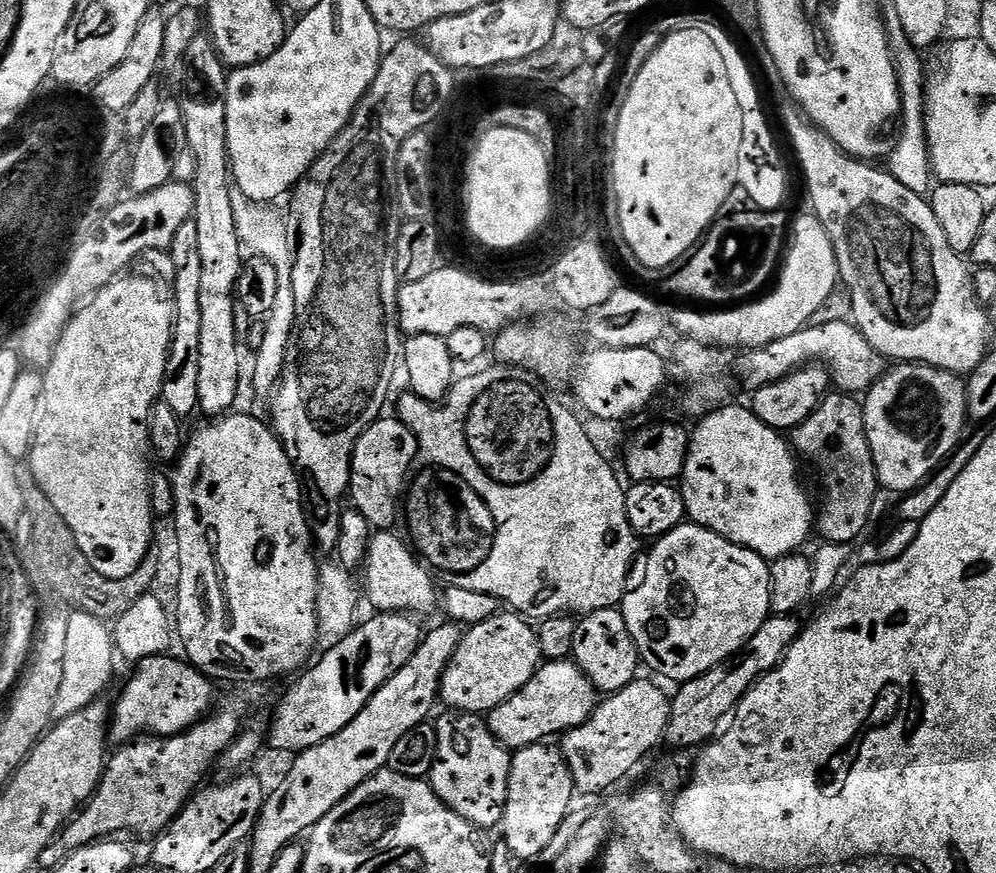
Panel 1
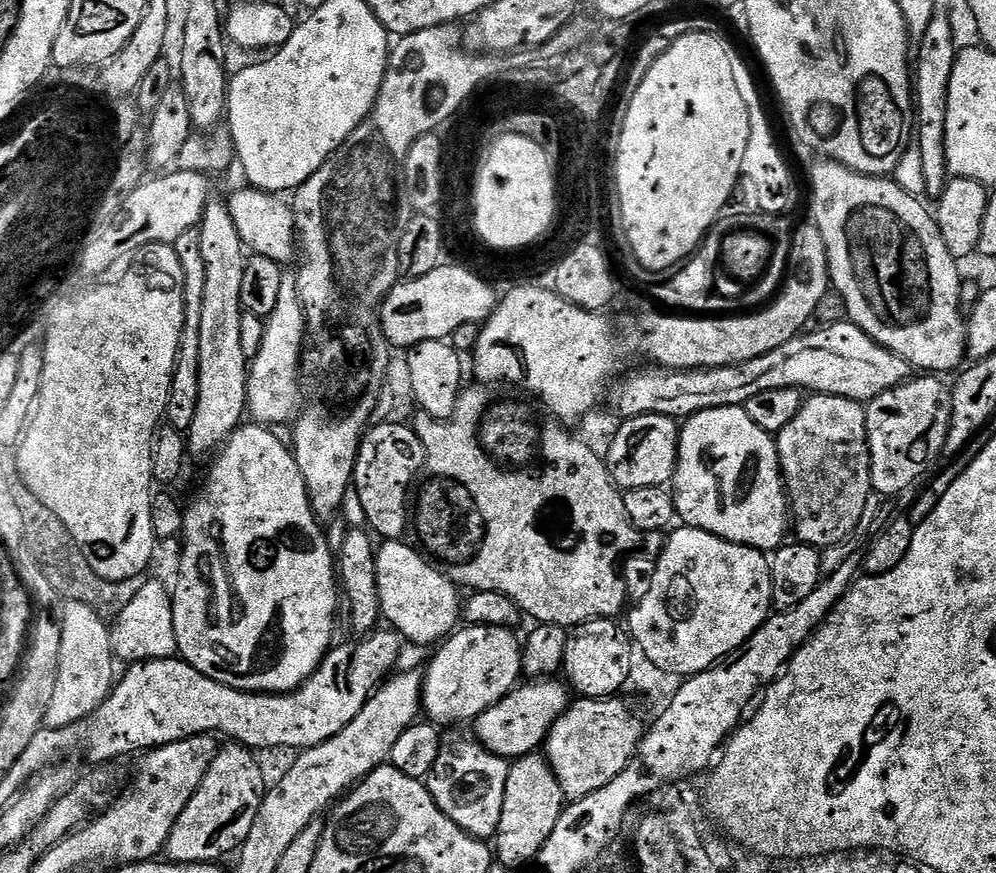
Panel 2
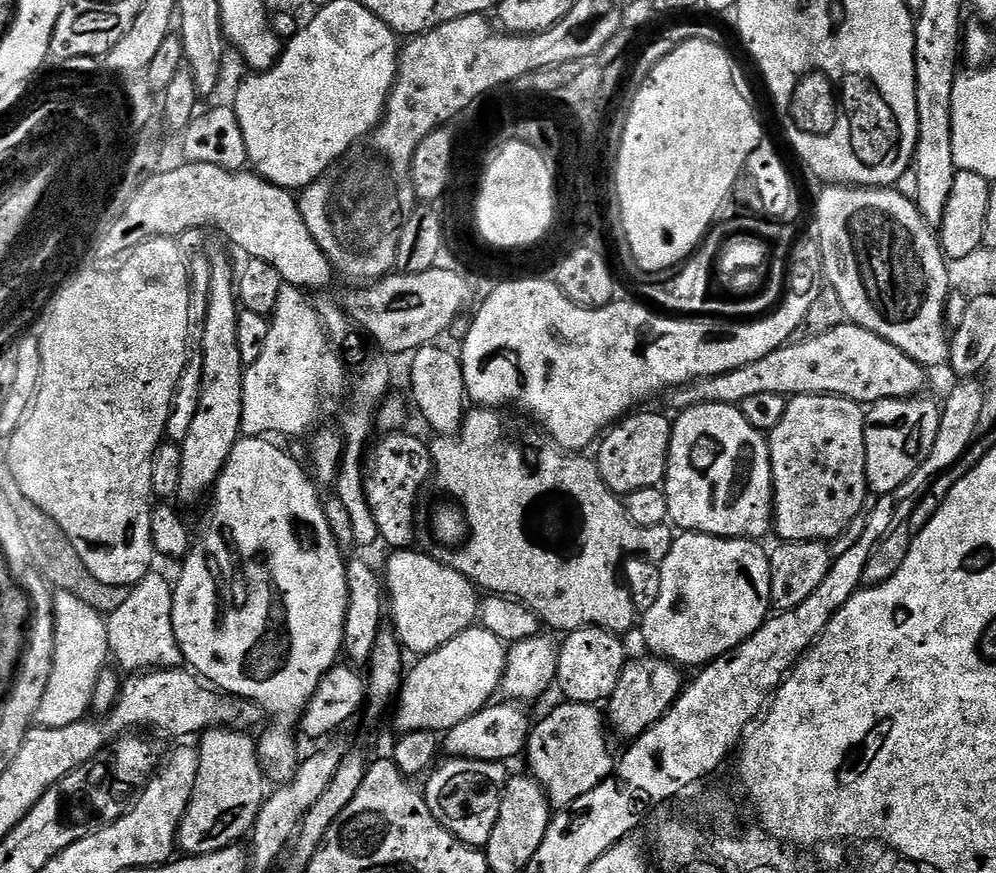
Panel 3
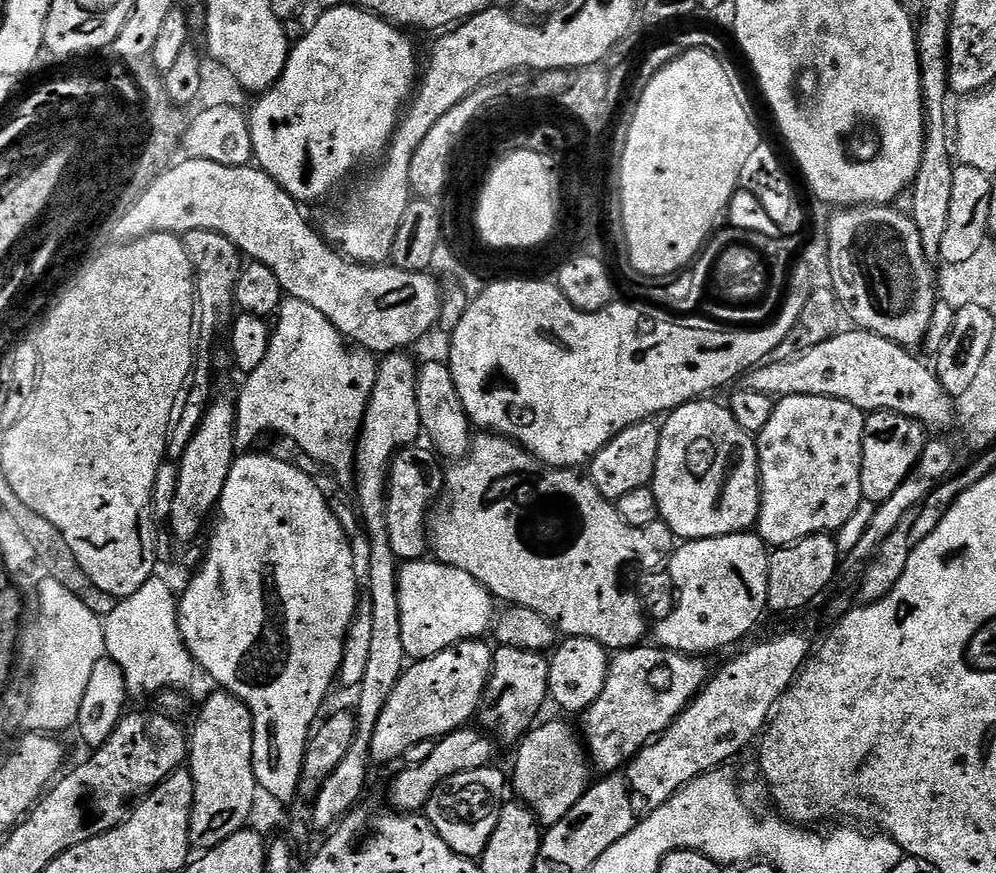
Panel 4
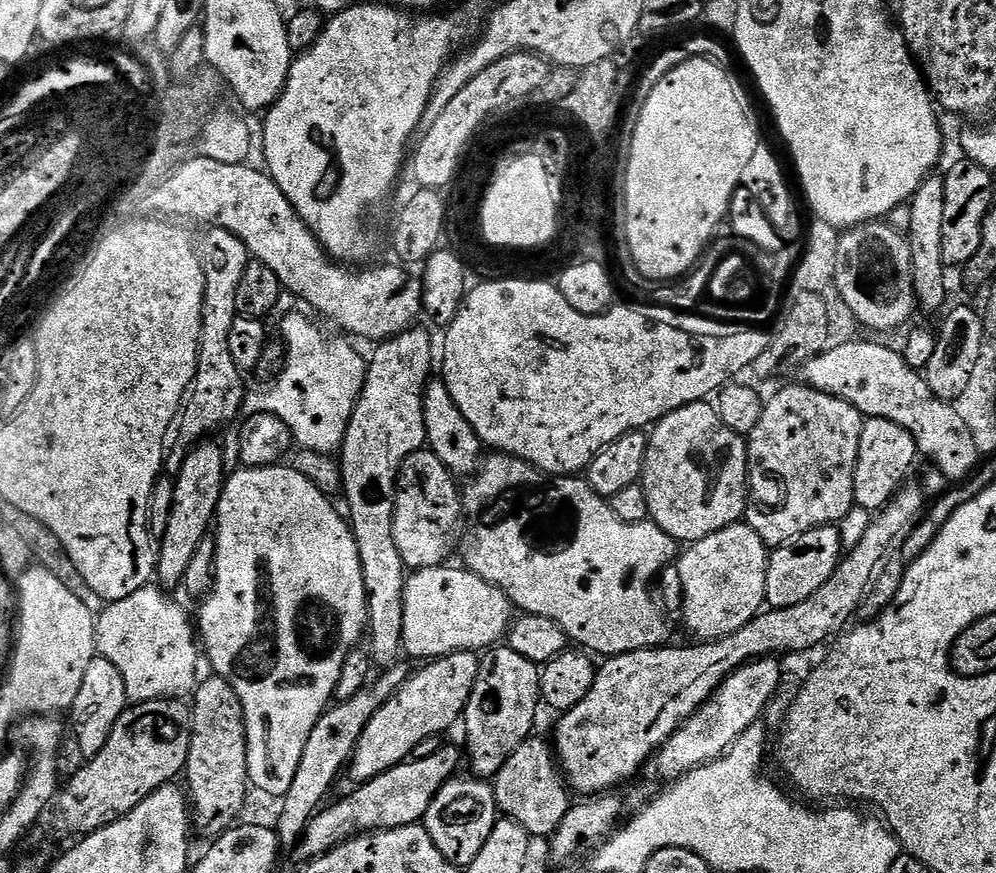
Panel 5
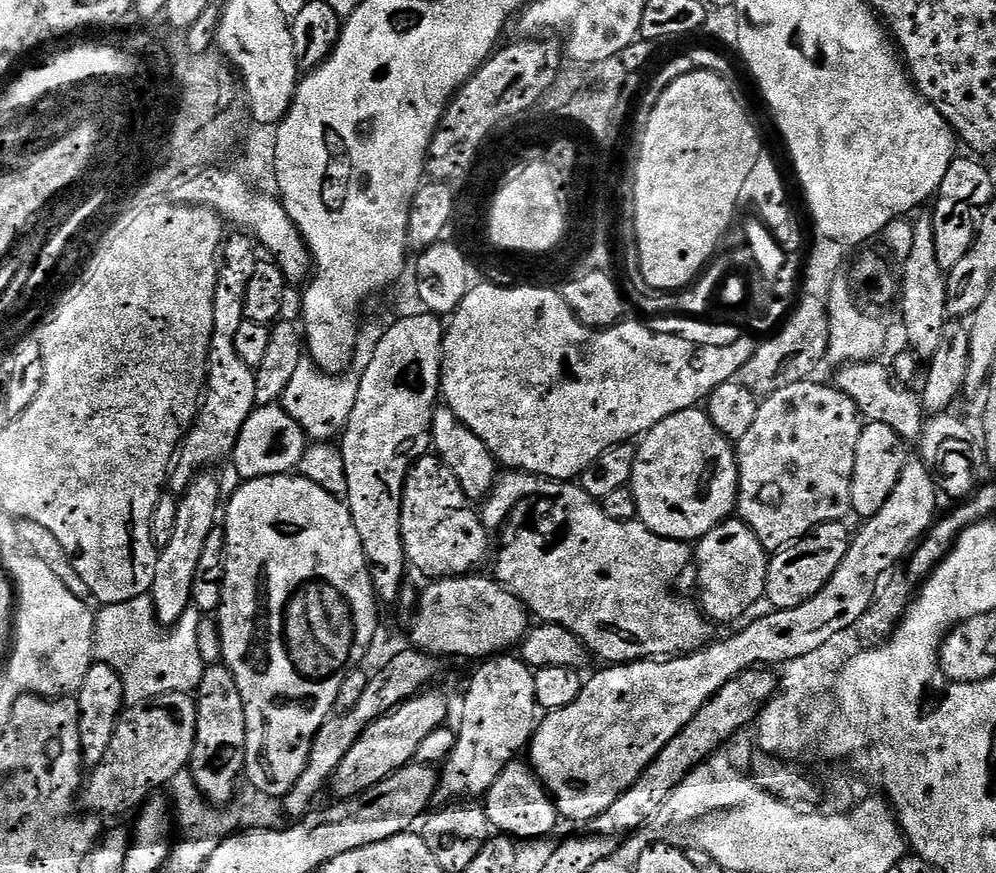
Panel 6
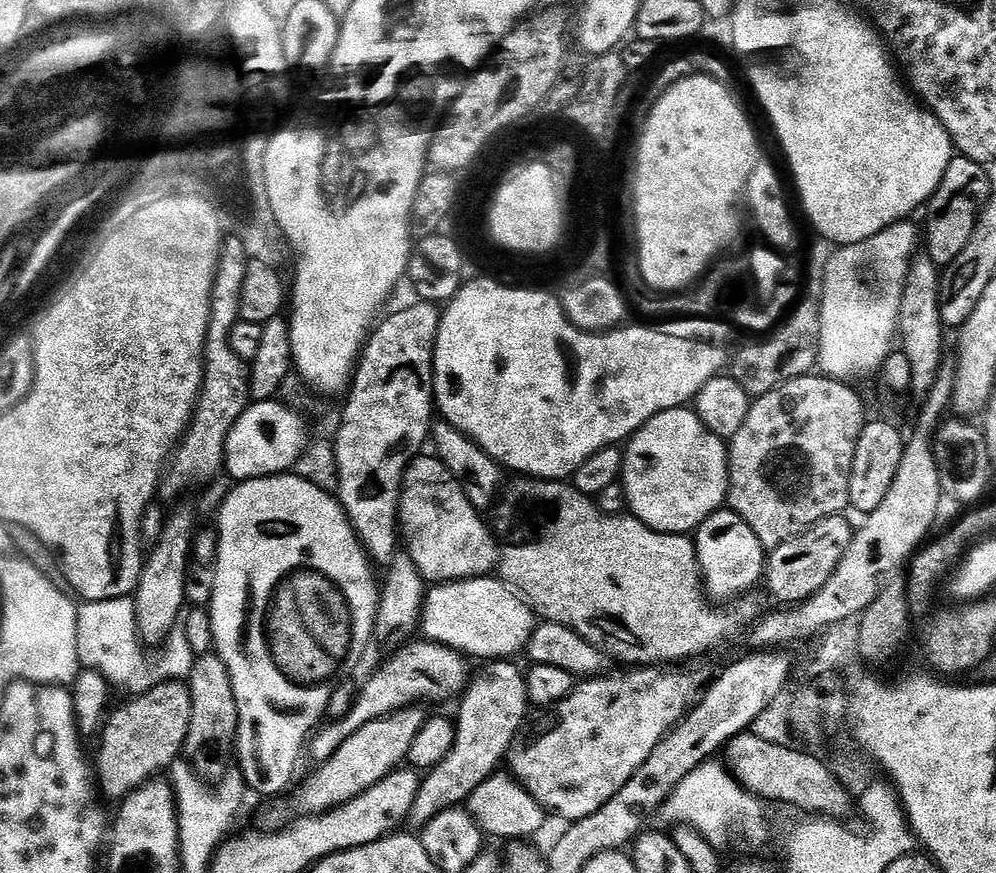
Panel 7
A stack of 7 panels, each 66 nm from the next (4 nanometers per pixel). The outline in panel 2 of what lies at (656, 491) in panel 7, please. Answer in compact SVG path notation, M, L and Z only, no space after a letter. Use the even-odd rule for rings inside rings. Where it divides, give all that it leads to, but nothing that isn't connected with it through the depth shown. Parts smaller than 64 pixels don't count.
M726 406L725 408L715 408L714 410L702 410L683 421L676 454L676 472L670 481L670 491L676 503L676 515L687 527L706 530L726 542L734 542L747 548L757 548L759 552L765 554L775 552L781 544L785 543L786 536L784 536L784 531L789 531L790 513L788 510L788 497L784 491L784 481L780 475L776 441L773 433L762 430L762 426L754 426L753 420L750 419L750 414L746 414L746 410L742 406L738 408Z

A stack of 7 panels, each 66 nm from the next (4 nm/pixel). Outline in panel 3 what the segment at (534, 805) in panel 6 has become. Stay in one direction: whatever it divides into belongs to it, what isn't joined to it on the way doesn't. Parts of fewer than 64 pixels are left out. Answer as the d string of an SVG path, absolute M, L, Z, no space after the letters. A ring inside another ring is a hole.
M560 702L553 712L531 725L528 734L528 768L533 780L538 781L553 809L569 808L582 794L590 794L614 771L614 755L608 745L609 733L601 709L595 704Z

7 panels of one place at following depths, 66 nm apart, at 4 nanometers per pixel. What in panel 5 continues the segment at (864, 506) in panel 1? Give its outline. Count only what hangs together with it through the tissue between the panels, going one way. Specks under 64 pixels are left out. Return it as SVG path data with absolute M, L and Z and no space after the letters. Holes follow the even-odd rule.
M803 382L767 397L758 426L754 426L746 438L749 494L746 522L769 549L781 548L811 528L820 528L823 524L839 525L850 514L856 503L854 470L865 419L850 402L819 392L817 388L809 388Z

